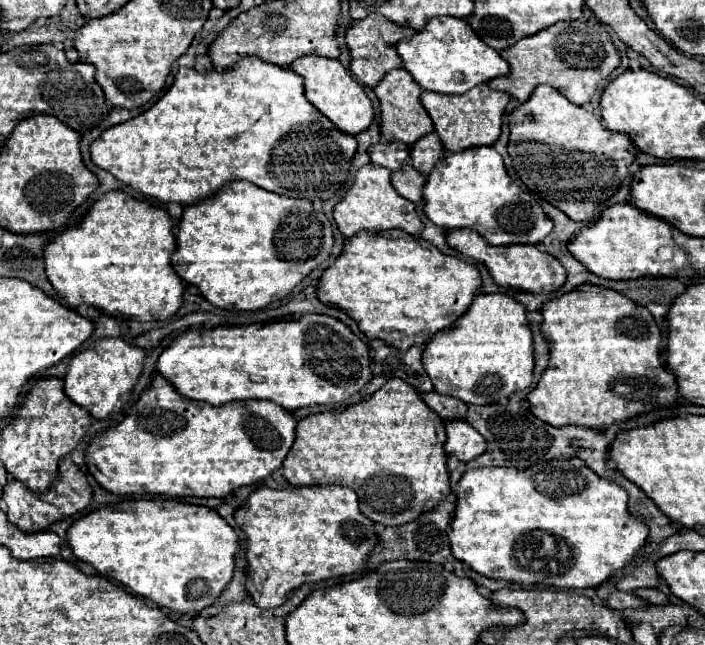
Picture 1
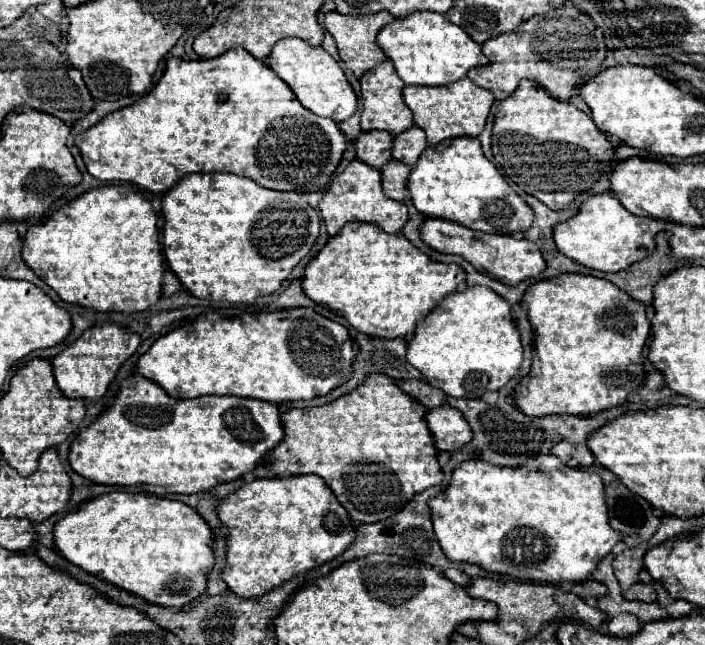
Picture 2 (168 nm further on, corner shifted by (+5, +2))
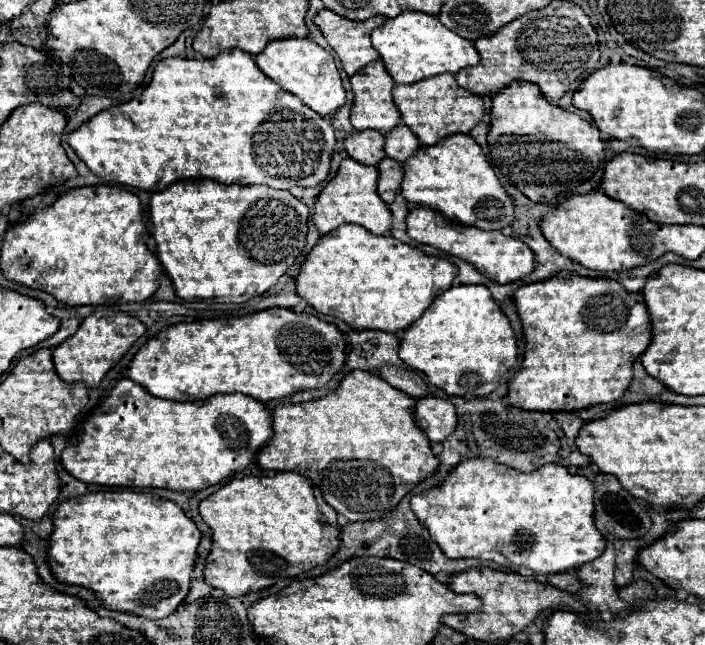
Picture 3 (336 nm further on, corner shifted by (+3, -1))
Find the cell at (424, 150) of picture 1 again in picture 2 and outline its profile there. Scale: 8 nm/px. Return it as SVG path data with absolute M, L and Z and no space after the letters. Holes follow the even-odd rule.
M411 127L405 133L395 137L393 143L393 157L399 159L401 163L415 167L415 161L419 161L419 157L423 155L423 149L427 149L427 141L425 141L425 133L419 127Z

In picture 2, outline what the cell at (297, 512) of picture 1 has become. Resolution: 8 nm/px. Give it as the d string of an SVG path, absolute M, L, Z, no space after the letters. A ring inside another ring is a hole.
M315 475L255 479L227 495L217 505L227 527L229 549L221 579L243 597L255 599L279 587L297 573L305 573L339 557L355 541L355 525L335 493Z

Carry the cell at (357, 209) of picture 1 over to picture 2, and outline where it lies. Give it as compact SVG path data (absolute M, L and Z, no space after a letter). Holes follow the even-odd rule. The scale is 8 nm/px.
M353 159L347 169L337 175L331 181L331 187L319 201L319 211L323 217L323 223L327 227L327 233L335 237L341 227L349 221L367 221L379 225L387 233L401 233L401 229L407 225L407 207L401 201L389 199L381 189L381 171L375 167L369 167L367 163Z

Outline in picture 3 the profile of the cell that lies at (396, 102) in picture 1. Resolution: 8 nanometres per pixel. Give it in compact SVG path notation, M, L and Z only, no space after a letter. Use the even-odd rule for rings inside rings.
M371 62L365 68L361 68L359 72L355 72L355 76L349 78L351 82L351 90L353 90L353 108L351 108L351 124L355 130L367 130L373 128L377 132L389 132L391 128L395 128L401 122L399 110L395 106L395 102L391 100L391 90L393 90L393 80L389 76L389 72L385 70L383 62Z

